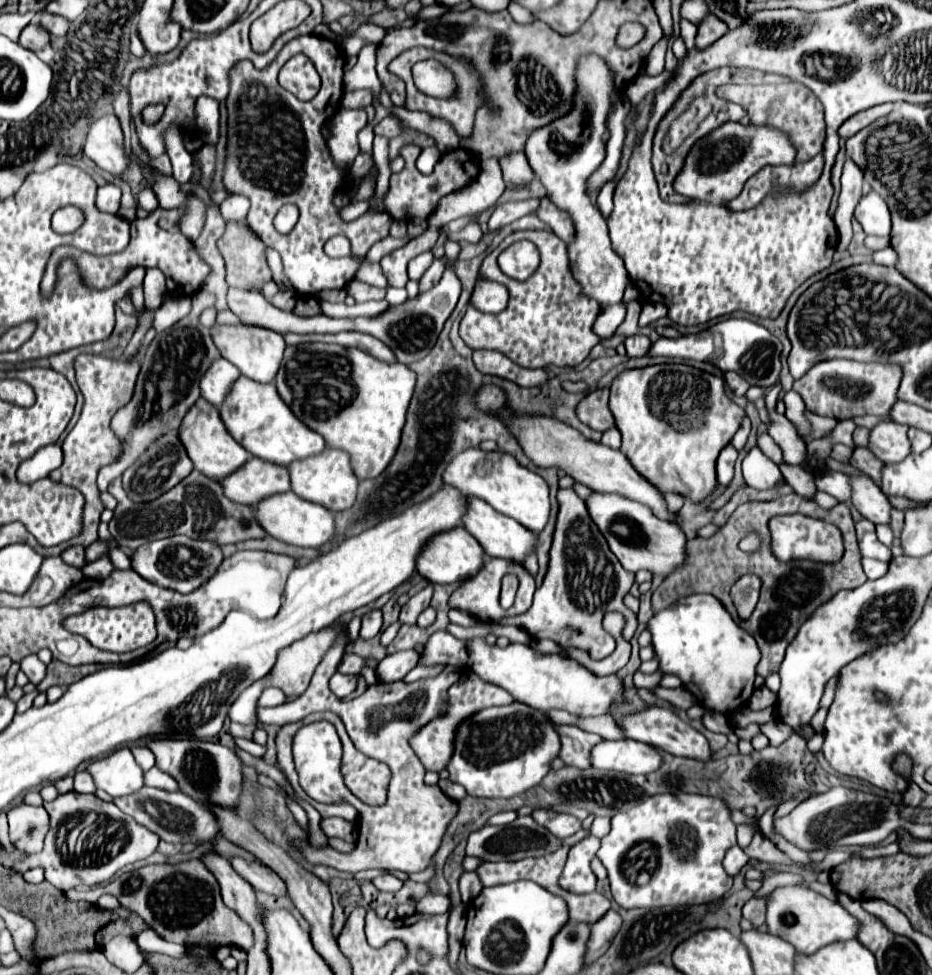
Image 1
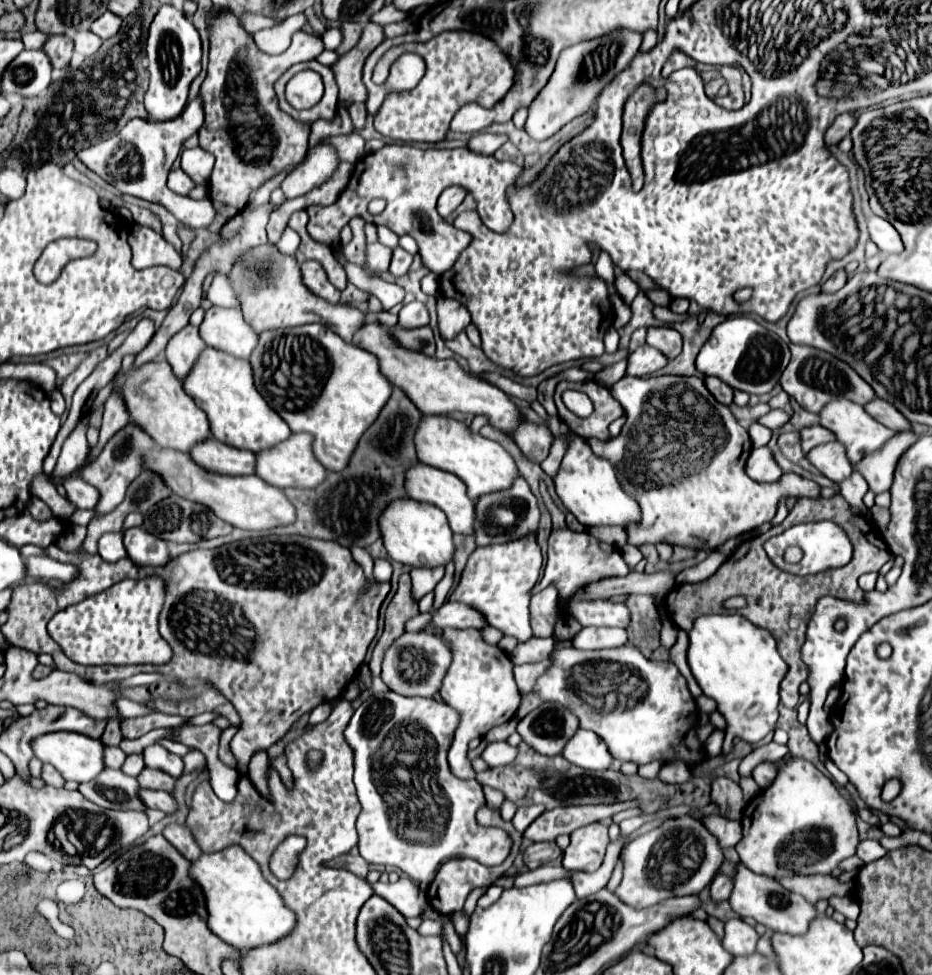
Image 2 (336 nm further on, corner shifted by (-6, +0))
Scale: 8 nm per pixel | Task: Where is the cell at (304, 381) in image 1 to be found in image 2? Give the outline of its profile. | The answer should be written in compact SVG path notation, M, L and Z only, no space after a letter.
M319 323L263 331L259 335L259 345L255 347L249 361L253 365L257 391L279 413L279 417L283 417L283 421L289 425L293 433L305 431L315 437L315 457L329 471L343 471L343 467L347 467L351 455L355 453L355 447L359 447L363 431L367 431L367 427L371 427L371 423L379 417L379 411L383 409L393 391L391 381L381 373L379 361L373 353L357 345L345 343L329 327Z

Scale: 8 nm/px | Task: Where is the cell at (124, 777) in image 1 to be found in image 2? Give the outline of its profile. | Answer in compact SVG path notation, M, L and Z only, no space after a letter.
M71 731L47 733L33 741L33 749L37 759L41 759L43 763L51 763L67 781L89 783L91 779L95 779L95 775L99 775L99 771L105 769L105 759L103 759L105 745L99 739L91 739L83 733L71 733Z

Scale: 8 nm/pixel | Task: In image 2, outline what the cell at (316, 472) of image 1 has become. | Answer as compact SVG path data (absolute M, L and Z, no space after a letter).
M295 433L291 435L291 439L257 453L257 475L281 489L289 489L289 487L299 487L299 489L311 489L317 487L319 483L323 483L323 479L327 479L327 469L319 463L319 459L315 459L315 453L311 451L311 443L313 443L313 435L307 433Z

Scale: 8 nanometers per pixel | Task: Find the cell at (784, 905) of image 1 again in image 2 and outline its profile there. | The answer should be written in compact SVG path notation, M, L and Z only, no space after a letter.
M739 865L737 875L735 875L735 887L729 897L731 907L737 915L741 917L753 917L757 923L765 925L771 931L779 933L791 933L791 935L801 935L809 931L811 921L817 917L817 909L813 903L807 903L801 895L795 895L787 889L783 889L775 879L767 875L755 875L751 873L745 865Z

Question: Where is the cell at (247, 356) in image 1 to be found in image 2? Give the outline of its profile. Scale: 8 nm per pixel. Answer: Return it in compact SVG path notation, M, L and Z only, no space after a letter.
M211 307L205 313L199 331L209 347L239 359L249 359L255 343L259 343L259 333L253 331L239 309Z

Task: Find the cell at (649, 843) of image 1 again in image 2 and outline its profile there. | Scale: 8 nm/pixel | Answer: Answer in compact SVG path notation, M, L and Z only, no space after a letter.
M693 817L667 819L657 829L635 837L621 851L623 881L617 887L617 895L623 903L643 909L651 907L667 897L693 895L703 891L723 863L723 849L717 837Z

